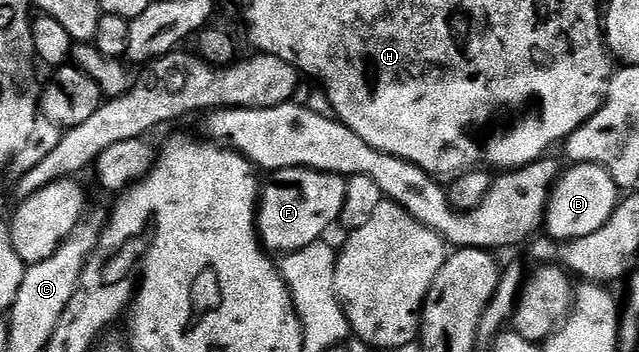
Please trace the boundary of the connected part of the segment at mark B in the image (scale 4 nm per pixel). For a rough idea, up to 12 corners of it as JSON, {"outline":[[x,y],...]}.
{"outline":[[570,164],[550,191],[545,235],[584,238],[612,218],[608,170]]}

